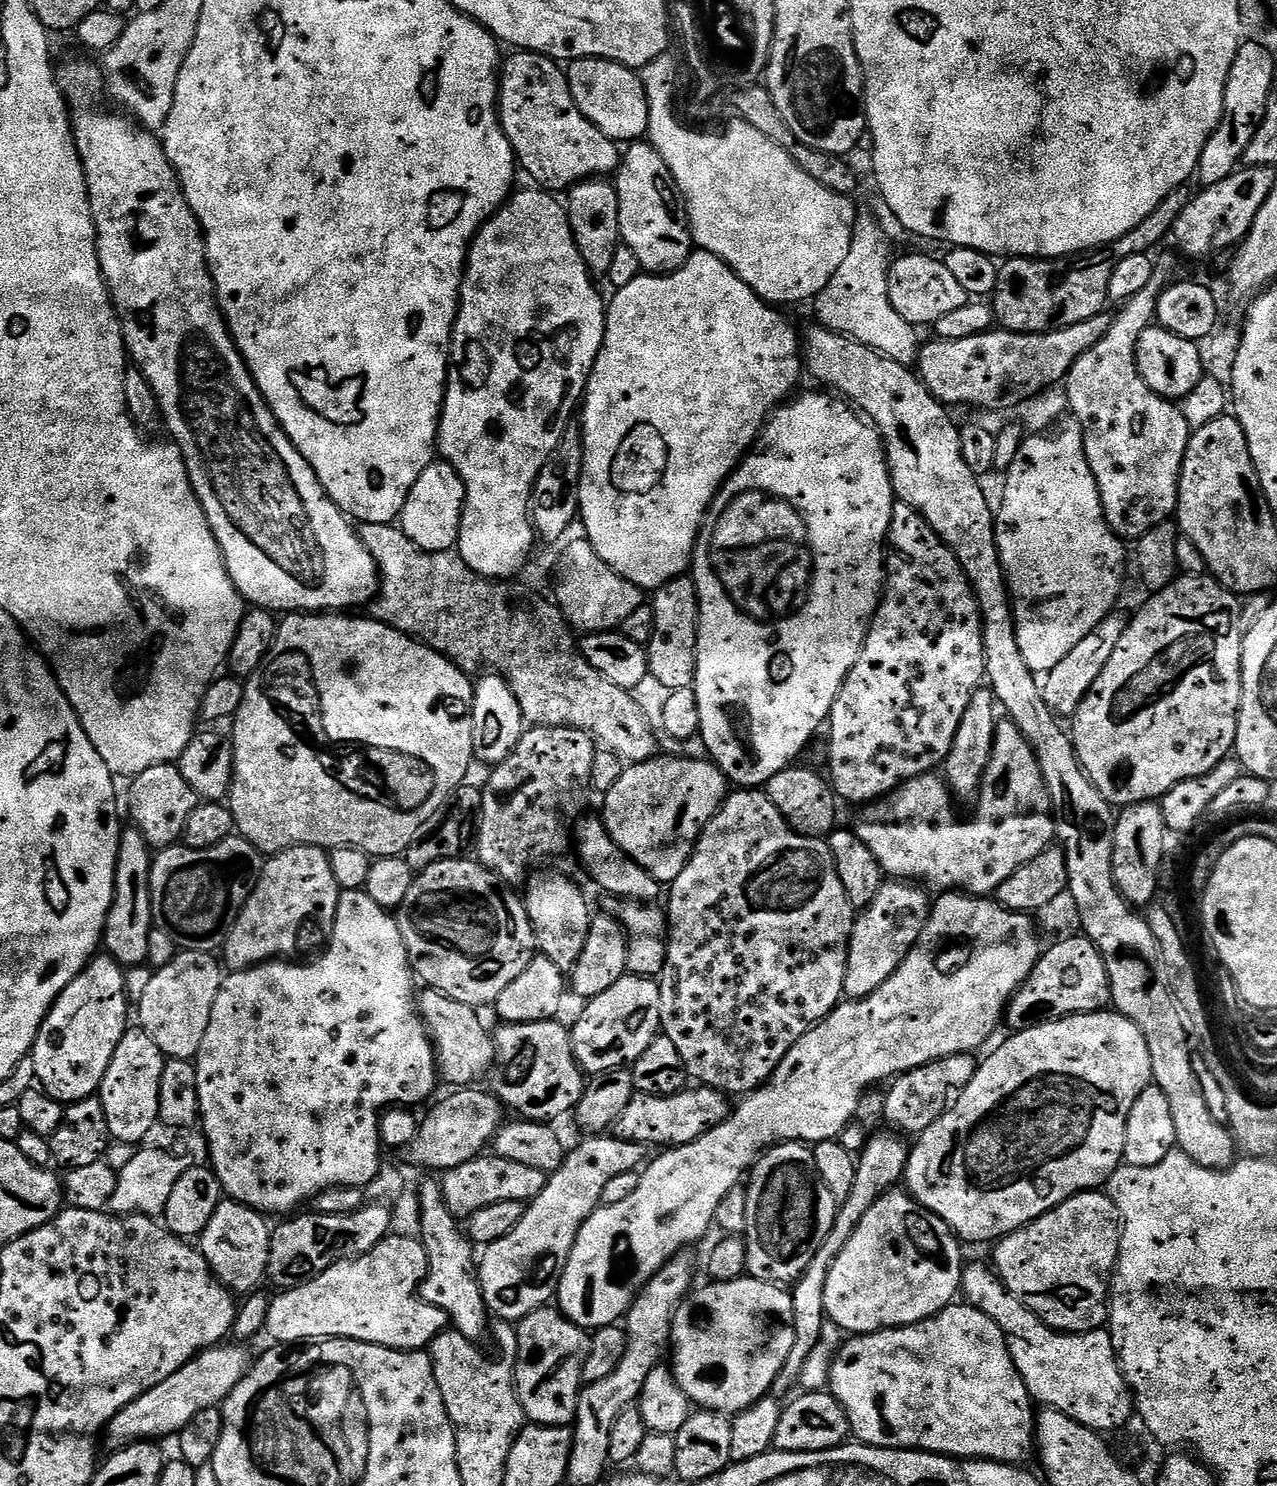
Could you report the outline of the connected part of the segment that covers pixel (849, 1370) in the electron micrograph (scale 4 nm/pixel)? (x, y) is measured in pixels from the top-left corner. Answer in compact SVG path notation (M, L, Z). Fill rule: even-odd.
M953 1302L929 1320L920 1320L916 1324L908 1324L905 1328L885 1328L882 1332L856 1334L845 1339L833 1359L827 1387L832 1397L842 1406L851 1435L863 1445L869 1444L879 1448L910 1448L917 1452L934 1452L937 1456L950 1456L962 1460L996 1460L999 1464L1017 1466L1023 1465L1025 1463L1023 1460L1028 1460L1031 1456L1033 1459L1036 1434L1034 1401L1014 1366L1002 1330L989 1316L982 1314L982 1310L973 1308L967 1302Z

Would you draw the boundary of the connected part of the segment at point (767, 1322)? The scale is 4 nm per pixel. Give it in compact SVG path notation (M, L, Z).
M745 1274L738 1280L730 1282L704 1282L700 1289L689 1291L688 1295L676 1305L670 1320L670 1348L672 1352L671 1371L679 1388L687 1394L693 1405L710 1412L735 1414L745 1412L754 1402L765 1399L771 1393L772 1384L778 1378L782 1366L786 1366L786 1358L790 1358L790 1350L794 1350L794 1326L792 1325L792 1294L787 1287L771 1284L765 1280L754 1280Z

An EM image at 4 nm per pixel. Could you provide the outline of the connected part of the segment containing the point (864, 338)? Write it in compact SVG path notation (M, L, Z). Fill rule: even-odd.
M864 208L859 209L850 253L826 284L826 289L816 296L812 307L823 327L849 336L900 365L910 366L917 361L920 341L914 326L894 310L889 300L888 274L893 256L888 238L873 214Z

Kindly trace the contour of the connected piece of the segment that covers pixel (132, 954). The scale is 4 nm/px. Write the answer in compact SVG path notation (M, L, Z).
M134 826L125 827L120 833L114 898L104 923L102 937L107 955L117 960L121 966L140 966L148 958L150 934L154 927L150 902L150 870L153 859L153 849L149 848L146 838L142 838L140 831Z

